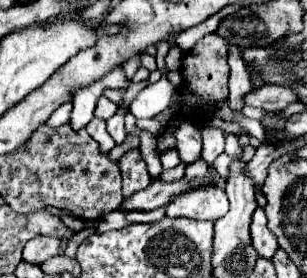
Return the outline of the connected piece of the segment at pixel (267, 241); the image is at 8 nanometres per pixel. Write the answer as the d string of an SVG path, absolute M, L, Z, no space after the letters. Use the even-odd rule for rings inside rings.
M261 207L253 211L249 233L251 233L251 245L257 251L257 255L263 259L271 259L277 251L277 239L273 237L273 233L269 233L267 217Z

